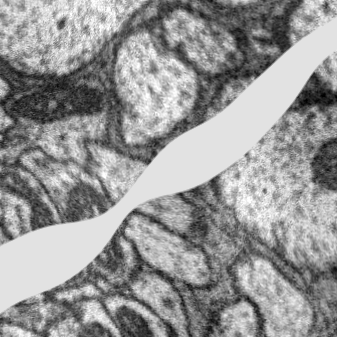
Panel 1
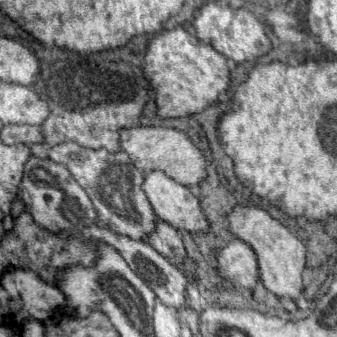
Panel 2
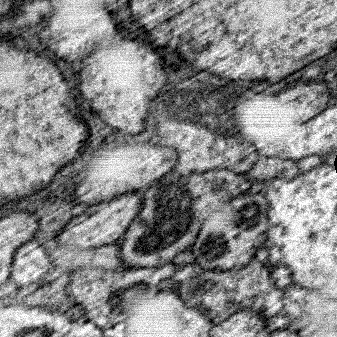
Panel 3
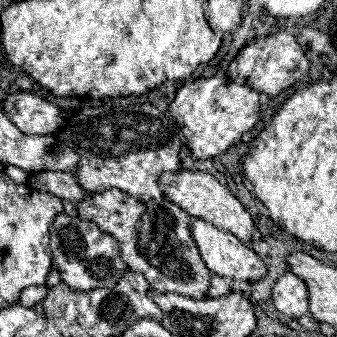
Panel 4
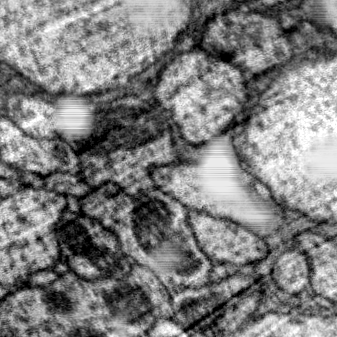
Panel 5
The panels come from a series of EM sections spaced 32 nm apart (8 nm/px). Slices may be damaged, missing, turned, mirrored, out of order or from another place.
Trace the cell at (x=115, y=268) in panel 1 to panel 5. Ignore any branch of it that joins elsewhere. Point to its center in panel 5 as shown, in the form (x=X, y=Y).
(x=153, y=229)

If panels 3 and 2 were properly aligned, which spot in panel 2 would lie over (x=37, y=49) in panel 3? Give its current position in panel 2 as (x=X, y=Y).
(x=273, y=58)

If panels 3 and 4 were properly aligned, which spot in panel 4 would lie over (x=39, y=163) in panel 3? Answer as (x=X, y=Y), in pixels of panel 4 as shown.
(x=282, y=202)

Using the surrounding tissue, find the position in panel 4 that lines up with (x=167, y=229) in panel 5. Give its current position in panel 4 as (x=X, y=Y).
(x=172, y=237)

